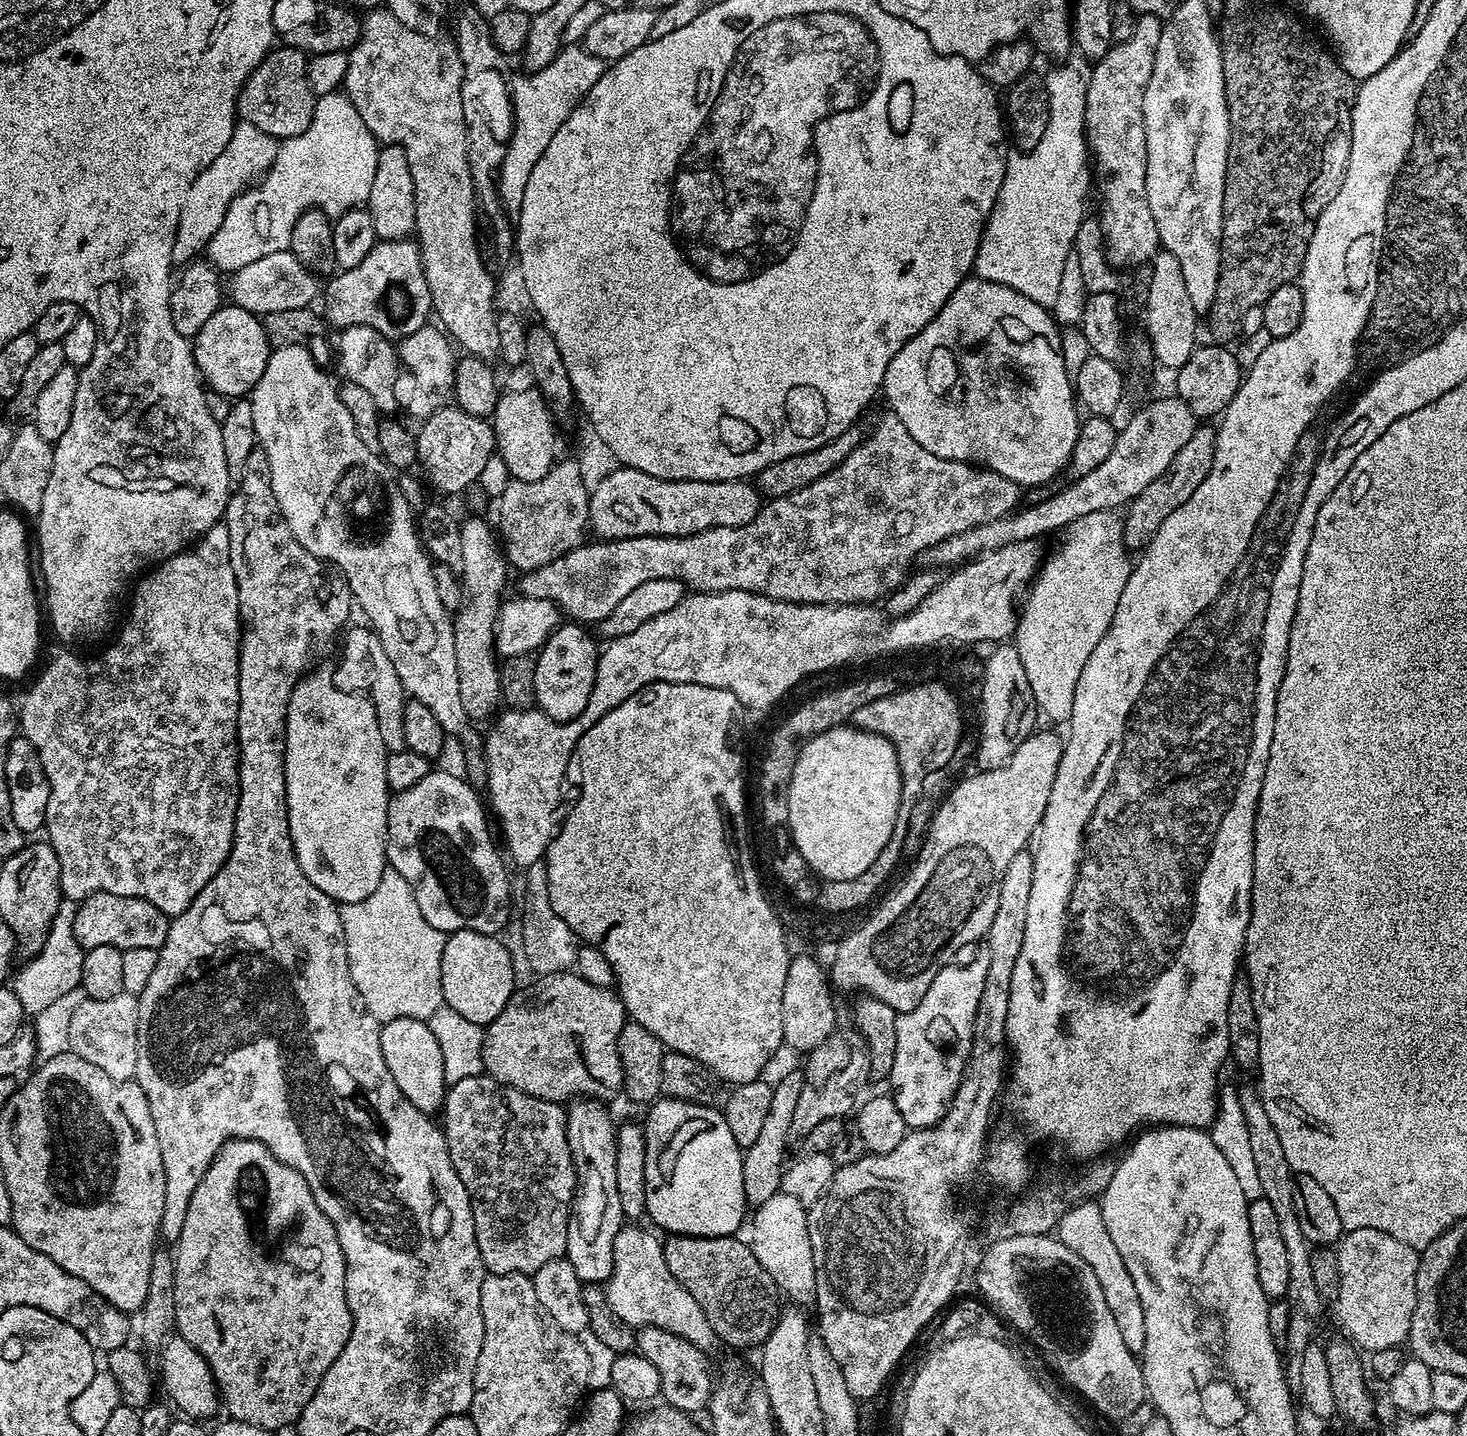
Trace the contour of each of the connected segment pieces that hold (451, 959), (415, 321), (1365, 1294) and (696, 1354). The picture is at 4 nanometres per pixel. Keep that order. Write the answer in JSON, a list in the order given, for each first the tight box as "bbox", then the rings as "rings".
[{"bbox":[442,930,517,1026],"rings":[[[458,930],[444,941],[442,950],[442,994],[444,1004],[458,1010],[462,1018],[487,1026],[502,1014],[506,1002],[517,991],[516,968],[499,935],[487,936],[474,930]]]},{"bbox":[322,238,434,342],"rings":[[[412,238],[379,241],[358,266],[337,271],[323,285],[322,304],[323,300],[322,316],[331,327],[333,324],[336,330],[343,330],[350,326],[370,326],[393,342],[402,341],[414,334],[414,330],[425,327],[434,312],[420,245]]]},{"bbox":[1334,1228,1420,1354],"rings":[[[1359,1228],[1348,1232],[1339,1241],[1336,1257],[1340,1271],[1340,1285],[1334,1307],[1340,1315],[1341,1326],[1348,1331],[1347,1339],[1355,1344],[1357,1349],[1368,1354],[1387,1348],[1401,1347],[1407,1341],[1410,1322],[1414,1318],[1420,1252],[1406,1246],[1406,1242],[1398,1242],[1398,1238],[1390,1238],[1390,1234],[1382,1234],[1382,1230]]]},{"bbox":[635,1328,714,1414],"rings":[[[641,1328],[636,1332],[635,1351],[657,1368],[658,1378],[662,1378],[660,1396],[667,1407],[689,1414],[696,1414],[699,1408],[700,1411],[707,1409],[714,1387],[714,1368],[712,1372],[705,1349],[694,1346],[694,1342],[686,1342],[686,1338],[678,1338],[678,1334],[670,1334],[670,1330]]]}]

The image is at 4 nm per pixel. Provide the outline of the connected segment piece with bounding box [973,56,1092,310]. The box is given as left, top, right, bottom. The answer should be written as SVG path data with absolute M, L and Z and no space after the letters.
M1077 57L1076 60L1063 61L1059 63L1062 65L1045 71L1043 77L1049 107L1046 131L1034 150L1025 153L1014 150L1009 153L1002 186L999 187L998 198L984 224L983 236L973 264L973 273L977 279L1010 286L1049 310L1053 309L1056 302L1066 258L1074 250L1074 240L1084 220L1086 196L1090 178L1092 179L1084 131L1087 83L1092 68L1083 57Z

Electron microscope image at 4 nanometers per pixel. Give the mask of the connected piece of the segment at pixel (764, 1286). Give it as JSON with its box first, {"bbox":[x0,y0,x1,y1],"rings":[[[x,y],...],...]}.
{"bbox":[663,1234,782,1349],"rings":[[[672,1234],[667,1239],[663,1241],[666,1266],[670,1266],[670,1274],[678,1278],[690,1298],[702,1306],[717,1341],[732,1348],[755,1349],[763,1345],[770,1330],[774,1330],[782,1304],[776,1301],[777,1286],[755,1257],[751,1243],[743,1244],[736,1236]]]}

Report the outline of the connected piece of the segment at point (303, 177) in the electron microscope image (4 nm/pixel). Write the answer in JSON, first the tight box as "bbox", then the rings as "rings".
{"bbox":[206,91,379,274],"rings":[[[343,91],[318,96],[310,126],[302,130],[302,134],[283,141],[279,145],[273,164],[262,179],[245,188],[230,202],[222,224],[218,226],[217,232],[210,238],[206,247],[206,256],[212,267],[221,273],[231,274],[242,270],[242,266],[250,266],[250,262],[266,254],[289,251],[288,243],[296,219],[309,208],[318,208],[330,218],[335,218],[352,208],[367,205],[370,182],[374,182],[379,153],[378,141],[370,134],[370,130],[366,130],[362,114],[354,110]]]}

